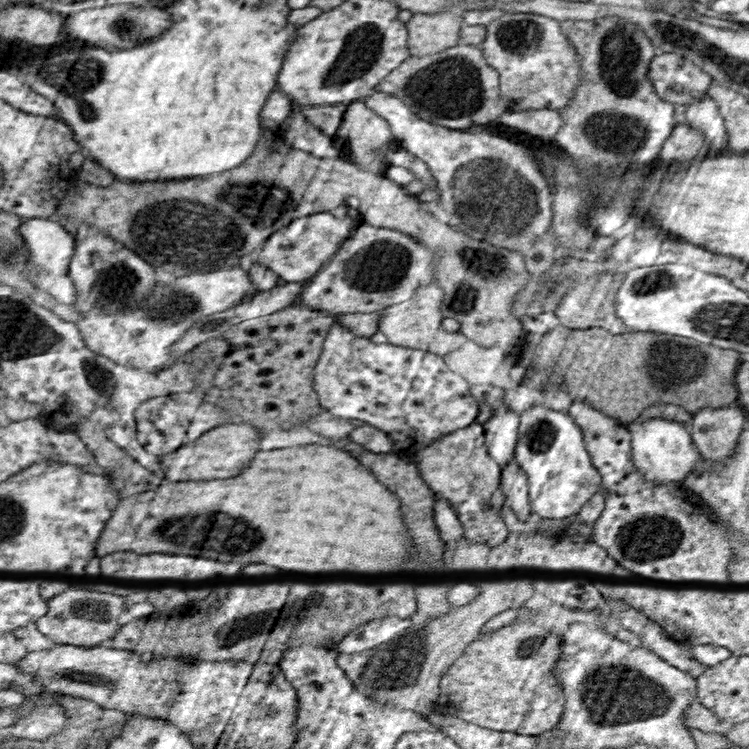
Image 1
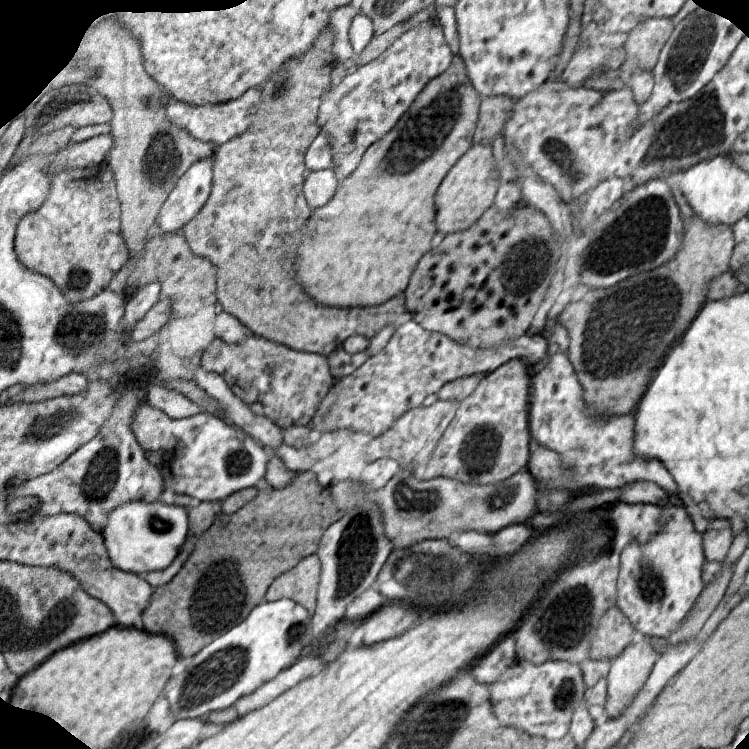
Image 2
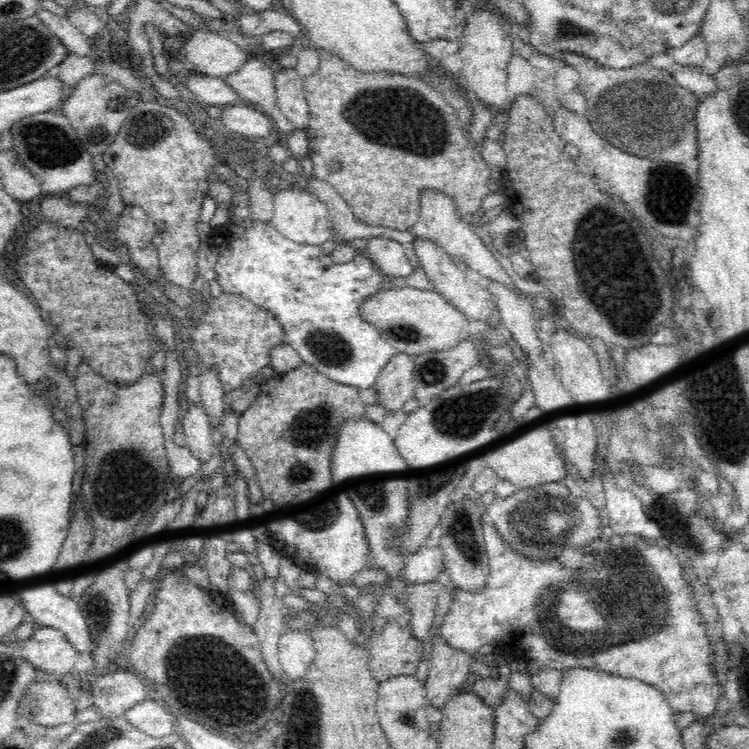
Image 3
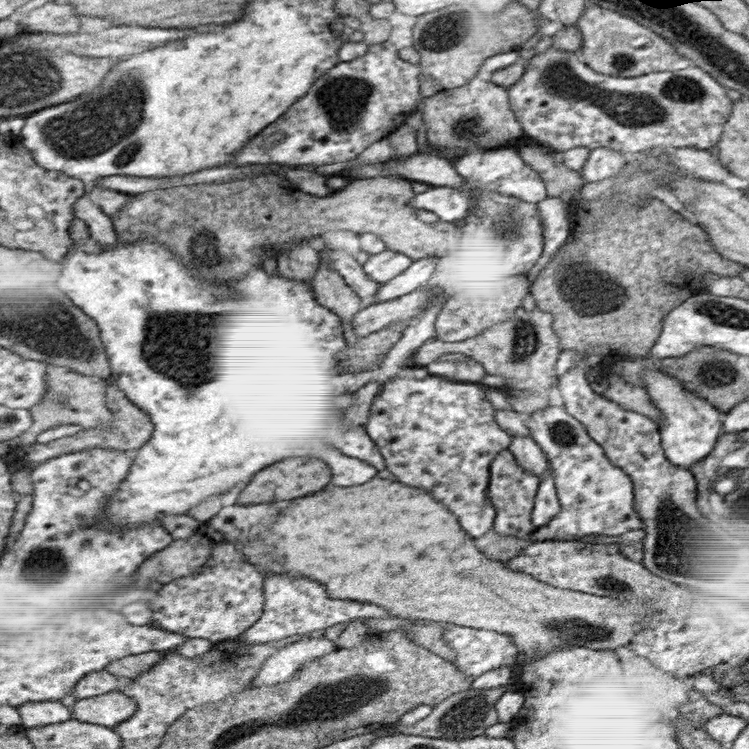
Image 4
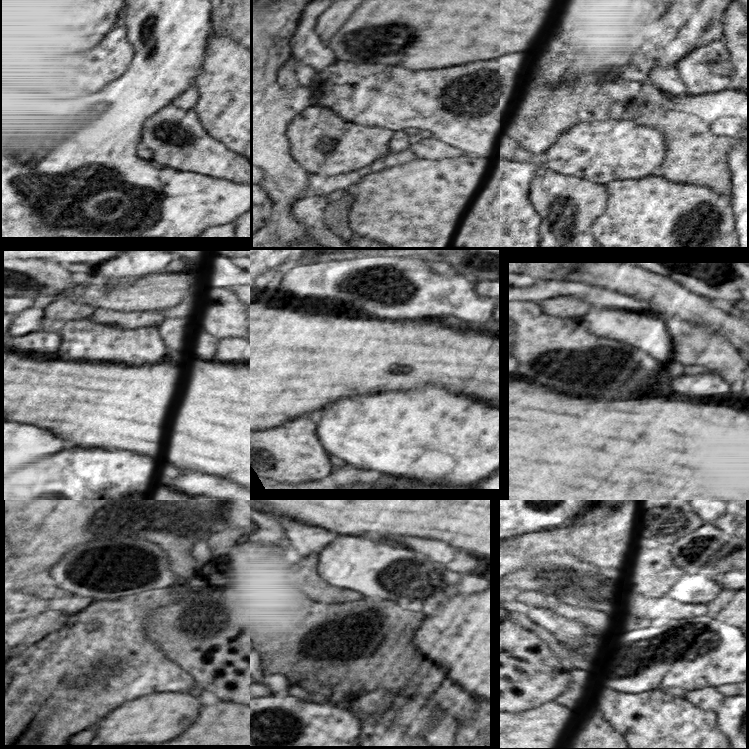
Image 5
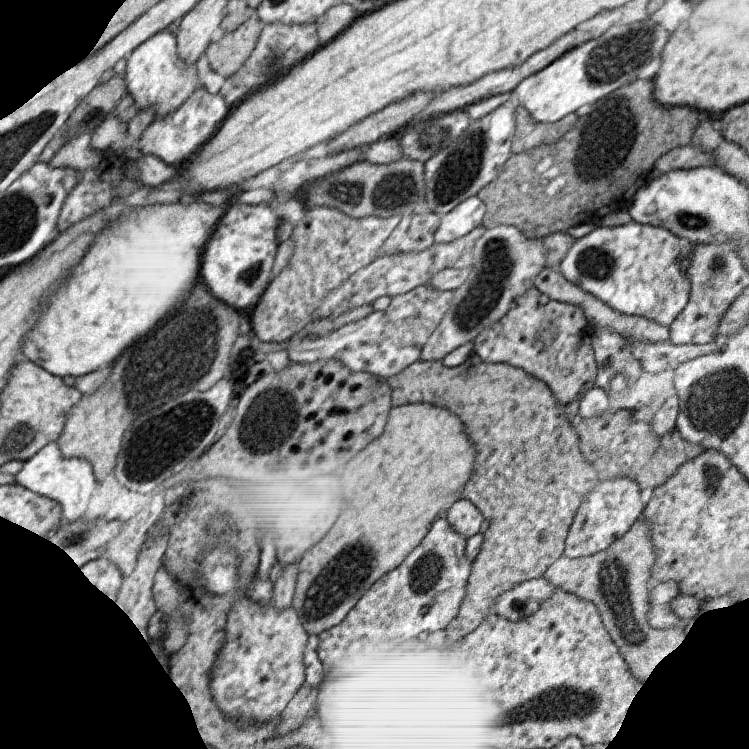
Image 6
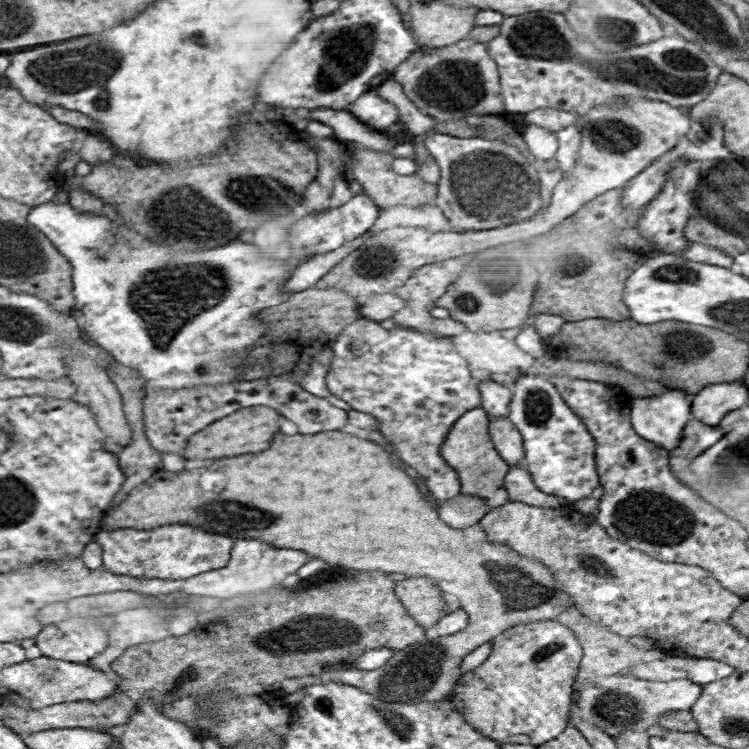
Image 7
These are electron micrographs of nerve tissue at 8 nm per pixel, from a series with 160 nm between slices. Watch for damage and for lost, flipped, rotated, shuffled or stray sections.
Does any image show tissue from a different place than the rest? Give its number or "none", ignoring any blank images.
3

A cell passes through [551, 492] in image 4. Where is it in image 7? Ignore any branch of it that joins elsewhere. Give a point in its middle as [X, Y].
[519, 486]

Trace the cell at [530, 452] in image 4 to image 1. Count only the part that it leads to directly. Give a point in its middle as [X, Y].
[515, 482]

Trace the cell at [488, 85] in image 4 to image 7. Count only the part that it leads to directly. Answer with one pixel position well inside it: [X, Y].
[450, 83]

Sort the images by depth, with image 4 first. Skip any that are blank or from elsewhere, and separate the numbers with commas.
4, 7, 1, 2, 6, 5

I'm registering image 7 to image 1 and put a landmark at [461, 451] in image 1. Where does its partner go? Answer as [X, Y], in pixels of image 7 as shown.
[461, 434]

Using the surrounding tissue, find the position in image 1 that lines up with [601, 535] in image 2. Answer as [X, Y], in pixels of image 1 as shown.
[358, 116]

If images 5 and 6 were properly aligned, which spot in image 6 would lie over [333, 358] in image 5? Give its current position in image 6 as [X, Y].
[15, 312]

